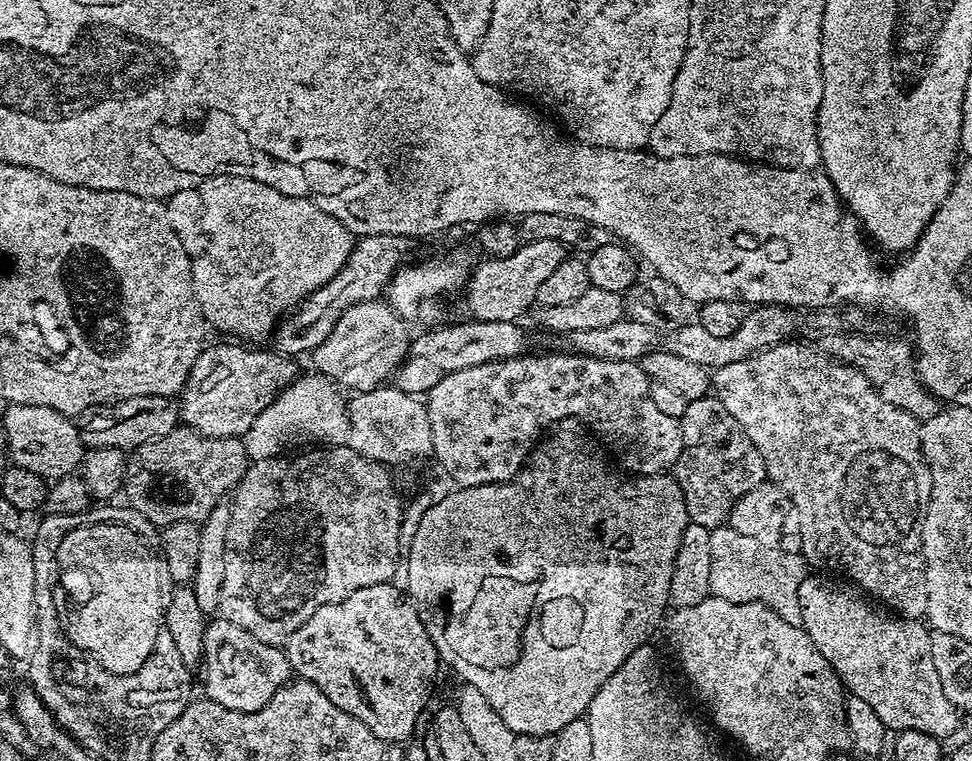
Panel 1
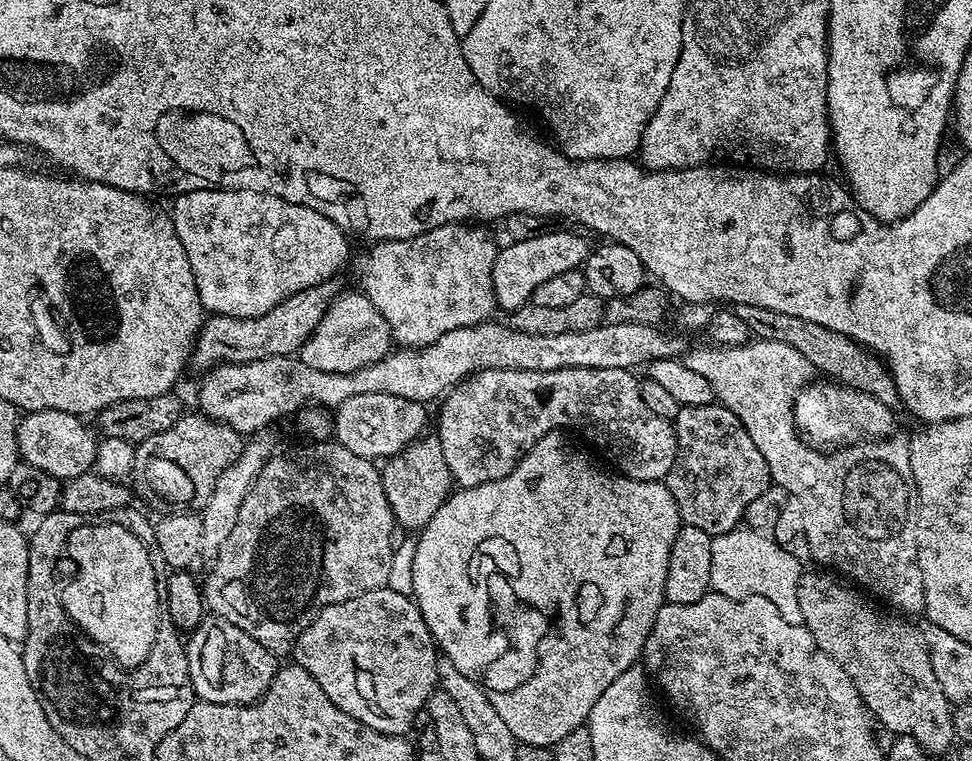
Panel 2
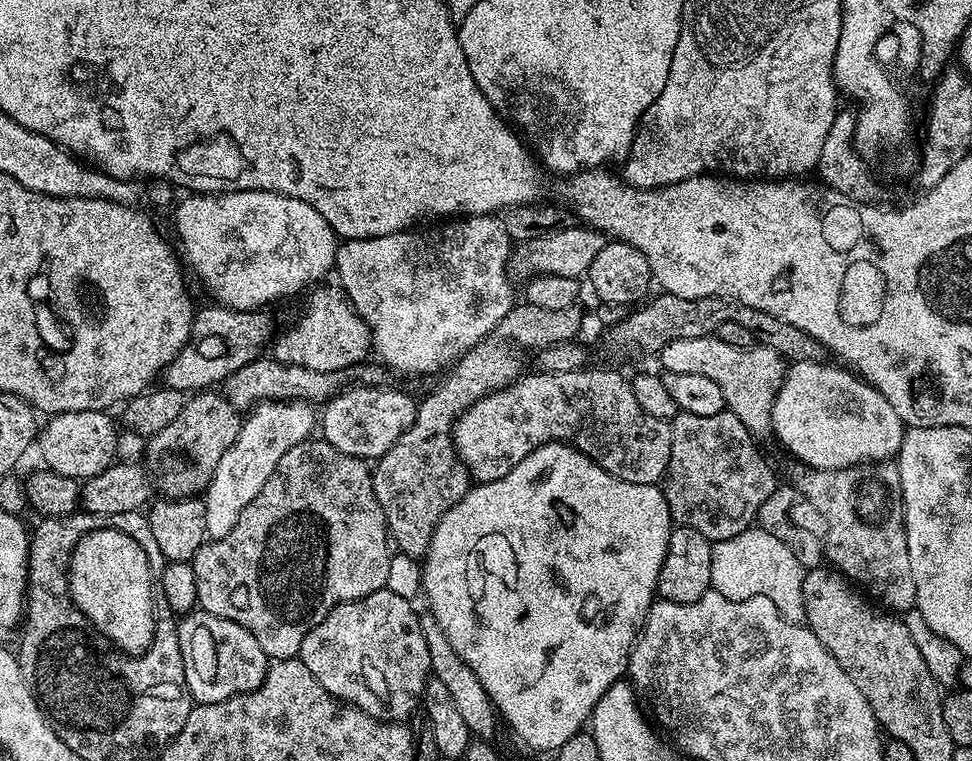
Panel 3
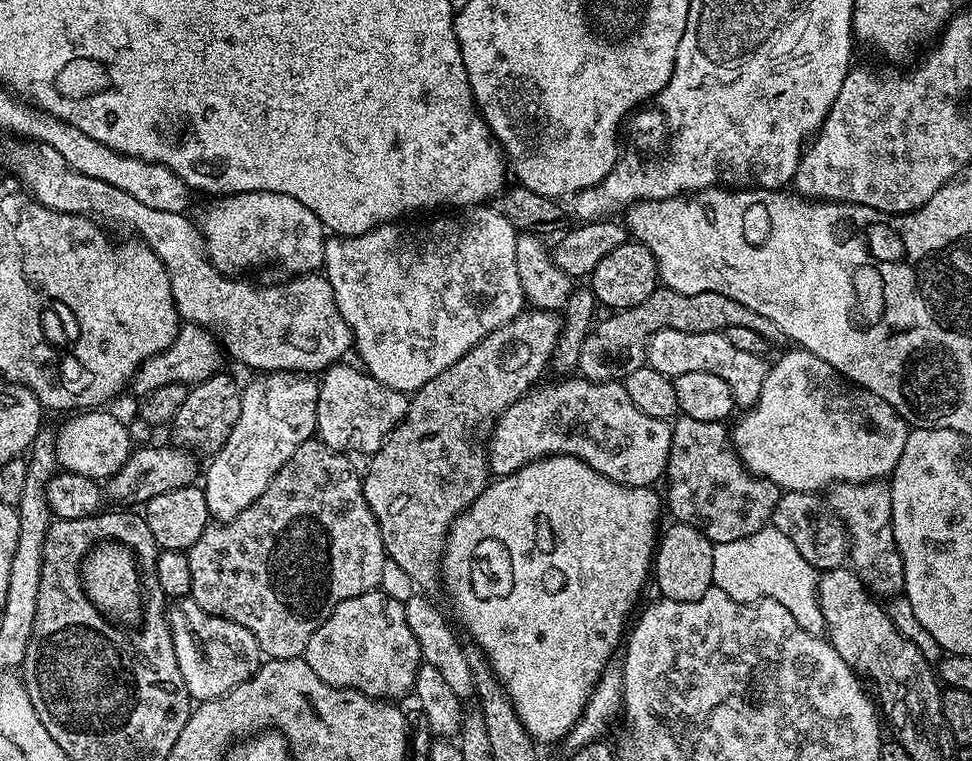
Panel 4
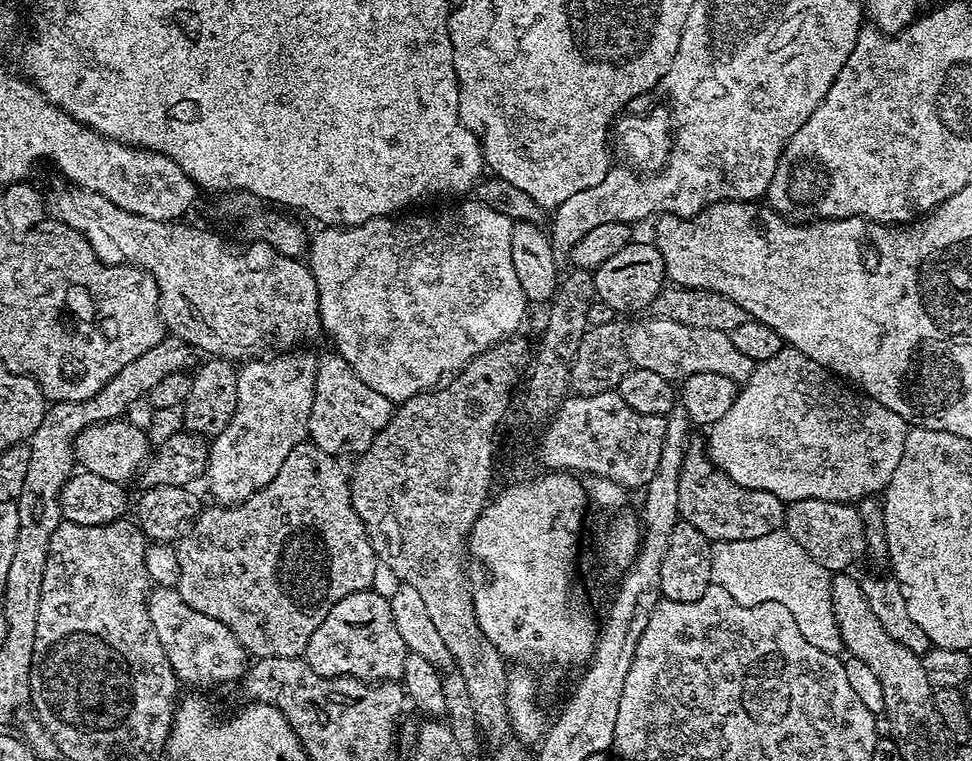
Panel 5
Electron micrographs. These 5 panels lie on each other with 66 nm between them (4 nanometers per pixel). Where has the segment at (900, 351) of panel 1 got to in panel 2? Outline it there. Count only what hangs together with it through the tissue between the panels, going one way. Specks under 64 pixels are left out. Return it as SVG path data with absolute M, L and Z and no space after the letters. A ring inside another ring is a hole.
M735 305L734 310L742 322L748 324L749 333L761 340L773 340L774 342L786 342L788 346L794 346L798 354L805 356L819 373L826 372L827 377L833 378L841 385L850 385L857 392L865 392L878 402L892 406L897 403L896 383L888 365L875 352L859 344L849 336L838 334L834 330L826 330L818 322L806 322L806 318L798 318L790 314L782 314L778 310L766 310L762 306Z

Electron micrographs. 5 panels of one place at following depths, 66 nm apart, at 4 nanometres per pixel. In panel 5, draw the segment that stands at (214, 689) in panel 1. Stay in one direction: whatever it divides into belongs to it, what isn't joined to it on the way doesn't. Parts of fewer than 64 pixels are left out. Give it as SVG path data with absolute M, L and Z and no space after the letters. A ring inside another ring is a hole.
M153 587L148 593L147 605L150 620L158 630L158 640L181 685L228 684L231 680L239 681L248 671L250 653L235 634L222 626L222 622L206 618L206 614L198 614L198 610L190 610L175 588Z

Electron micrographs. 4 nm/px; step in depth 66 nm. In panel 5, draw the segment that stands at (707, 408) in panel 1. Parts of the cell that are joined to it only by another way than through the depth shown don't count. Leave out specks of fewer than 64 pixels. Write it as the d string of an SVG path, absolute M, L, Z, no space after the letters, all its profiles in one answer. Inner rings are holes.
M689 439L682 474L678 478L678 510L681 521L694 526L694 530L702 530L702 534L709 542L766 538L766 534L774 534L783 529L785 507L785 501L780 500L774 494L766 494L766 490L750 490L746 486L738 486L738 482L731 480L725 472L721 472L712 463L703 439Z

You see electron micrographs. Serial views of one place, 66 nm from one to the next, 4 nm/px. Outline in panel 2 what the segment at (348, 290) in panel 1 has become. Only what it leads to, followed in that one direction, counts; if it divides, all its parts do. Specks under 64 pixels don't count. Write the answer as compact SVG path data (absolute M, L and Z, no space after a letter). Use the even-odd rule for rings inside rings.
M331 279L318 286L310 286L310 290L302 290L298 294L278 302L278 306L274 306L274 310L268 310L266 314L262 314L258 318L230 318L229 316L209 315L196 336L196 345L192 348L191 367L193 369L196 367L197 373L203 374L208 369L216 367L217 364L245 364L271 356L290 356L299 353L300 347L307 342L310 334L314 334L318 322L322 322L329 304L341 295L342 288L339 288L336 283L335 279Z

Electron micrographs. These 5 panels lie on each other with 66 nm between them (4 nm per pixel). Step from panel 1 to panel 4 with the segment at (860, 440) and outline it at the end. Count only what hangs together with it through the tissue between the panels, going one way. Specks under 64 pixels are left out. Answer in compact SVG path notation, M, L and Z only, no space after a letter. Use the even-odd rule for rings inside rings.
M658 330L648 339L646 353L647 367L658 370L667 376L691 374L694 370L703 370L706 374L715 374L723 378L726 386L730 386L730 394L734 394L737 405L755 405L758 394L762 394L762 382L766 382L770 364L764 356L749 354L738 350L727 340L722 332L694 334L686 330ZM884 480L861 484L834 484L826 492L826 503L848 532L848 560L865 588L877 598L896 598L904 591L902 558L894 542L892 529L892 489Z

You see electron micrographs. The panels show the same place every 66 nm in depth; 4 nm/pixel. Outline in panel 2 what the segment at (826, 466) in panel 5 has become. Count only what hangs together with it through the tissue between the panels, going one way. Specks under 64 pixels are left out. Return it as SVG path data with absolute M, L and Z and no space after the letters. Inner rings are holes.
M834 382L826 383L830 384L801 389L792 405L792 418L805 441L818 446L838 446L850 438L849 434L856 434L867 425L874 428L891 426L893 409L889 405L878 402L878 398L870 394L855 390L850 392L850 400L845 393L847 391L841 385Z

